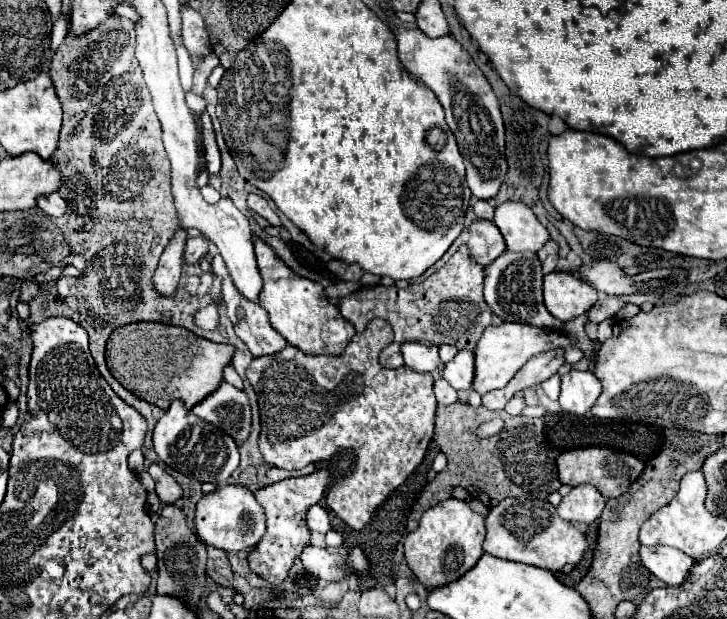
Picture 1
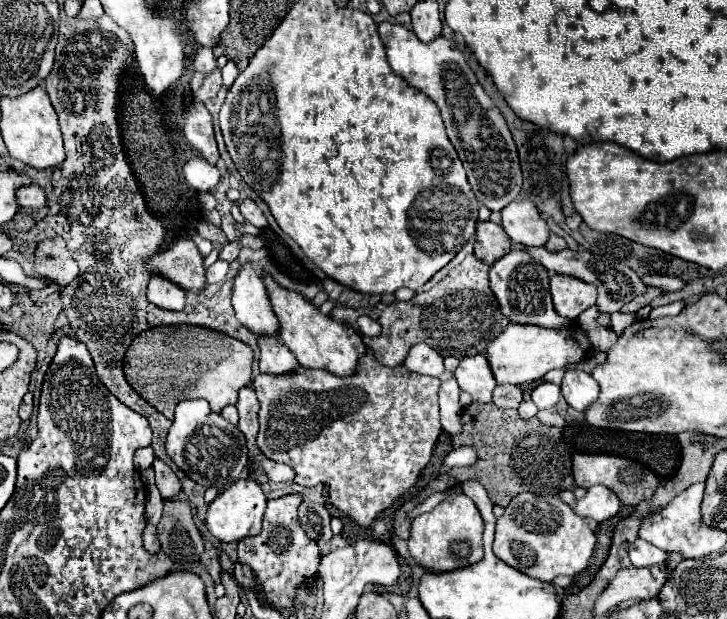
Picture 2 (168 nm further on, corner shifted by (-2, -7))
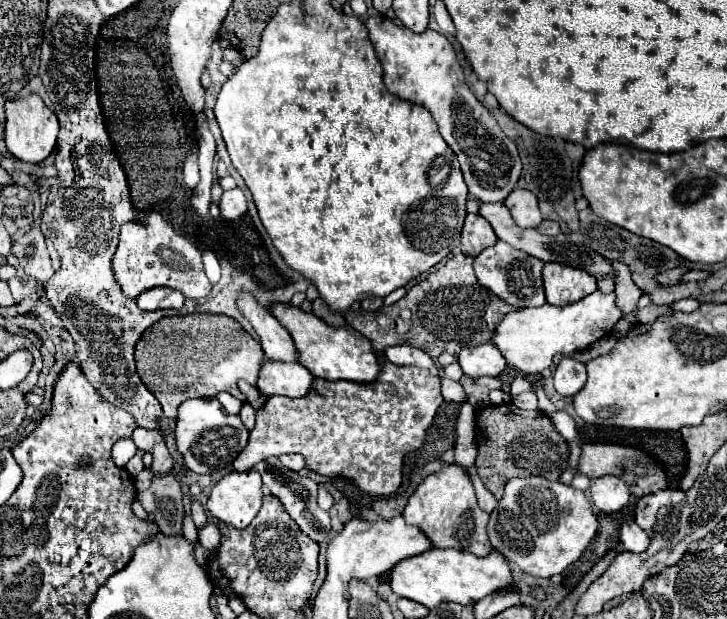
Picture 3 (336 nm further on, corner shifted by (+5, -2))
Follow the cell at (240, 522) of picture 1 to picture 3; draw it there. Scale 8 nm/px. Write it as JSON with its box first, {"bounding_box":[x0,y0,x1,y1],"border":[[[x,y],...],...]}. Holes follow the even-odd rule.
{"bounding_box":[207,470,261,528],"border":[[[255,470],[229,472],[211,488],[207,510],[221,522],[245,528],[261,508],[261,488],[261,474]]]}

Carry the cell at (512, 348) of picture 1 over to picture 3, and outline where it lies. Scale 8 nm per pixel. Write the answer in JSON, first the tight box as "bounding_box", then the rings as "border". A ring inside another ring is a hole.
{"bounding_box":[493,292,623,374],"border":[[[593,292],[579,302],[567,306],[543,304],[539,308],[521,308],[509,312],[497,326],[493,344],[499,346],[501,354],[507,358],[507,364],[521,370],[523,374],[541,374],[553,364],[555,354],[573,354],[611,334],[615,324],[623,318],[623,312],[617,308],[615,292]]]}

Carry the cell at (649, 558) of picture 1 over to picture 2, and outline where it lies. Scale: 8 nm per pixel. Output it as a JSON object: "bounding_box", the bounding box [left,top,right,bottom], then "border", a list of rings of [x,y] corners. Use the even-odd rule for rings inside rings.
{"bounding_box":[628,539,670,567],"border":[[[642,539],[632,543],[628,553],[630,553],[630,561],[632,561],[634,567],[654,567],[654,565],[668,567],[670,565],[668,555],[662,549],[656,549],[654,545],[650,545]]]}

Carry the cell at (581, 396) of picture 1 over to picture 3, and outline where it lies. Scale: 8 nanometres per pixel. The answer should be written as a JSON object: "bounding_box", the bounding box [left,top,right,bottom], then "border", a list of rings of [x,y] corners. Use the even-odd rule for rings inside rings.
{"bounding_box":[553,356,587,396],"border":[[[565,356],[557,364],[553,380],[555,380],[555,390],[561,396],[575,396],[585,386],[585,380],[587,380],[585,364]]]}

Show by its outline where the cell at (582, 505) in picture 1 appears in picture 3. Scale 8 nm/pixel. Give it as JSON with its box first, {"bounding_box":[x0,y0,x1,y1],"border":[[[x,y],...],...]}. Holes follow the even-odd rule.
{"bounding_box":[591,476,631,512],"border":[[[603,476],[591,484],[591,502],[601,512],[617,512],[631,498],[629,486],[619,476]]]}

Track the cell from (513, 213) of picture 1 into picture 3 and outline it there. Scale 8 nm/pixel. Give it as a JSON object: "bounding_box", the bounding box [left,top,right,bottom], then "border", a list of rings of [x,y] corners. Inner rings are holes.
{"bounding_box":[505,188,543,228],"border":[[[515,188],[505,198],[505,206],[511,210],[511,216],[515,218],[515,222],[523,228],[537,228],[539,222],[543,220],[537,206],[537,196],[531,190]]]}

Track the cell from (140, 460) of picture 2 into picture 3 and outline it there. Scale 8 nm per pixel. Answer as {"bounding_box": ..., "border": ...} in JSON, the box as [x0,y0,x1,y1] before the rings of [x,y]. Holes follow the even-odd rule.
{"bounding_box":[113,438,137,468],"border":[[[131,438],[119,440],[119,442],[113,446],[113,462],[115,462],[119,468],[123,468],[123,466],[133,458],[135,450],[137,450],[137,446],[135,446],[135,442],[133,442]]]}

